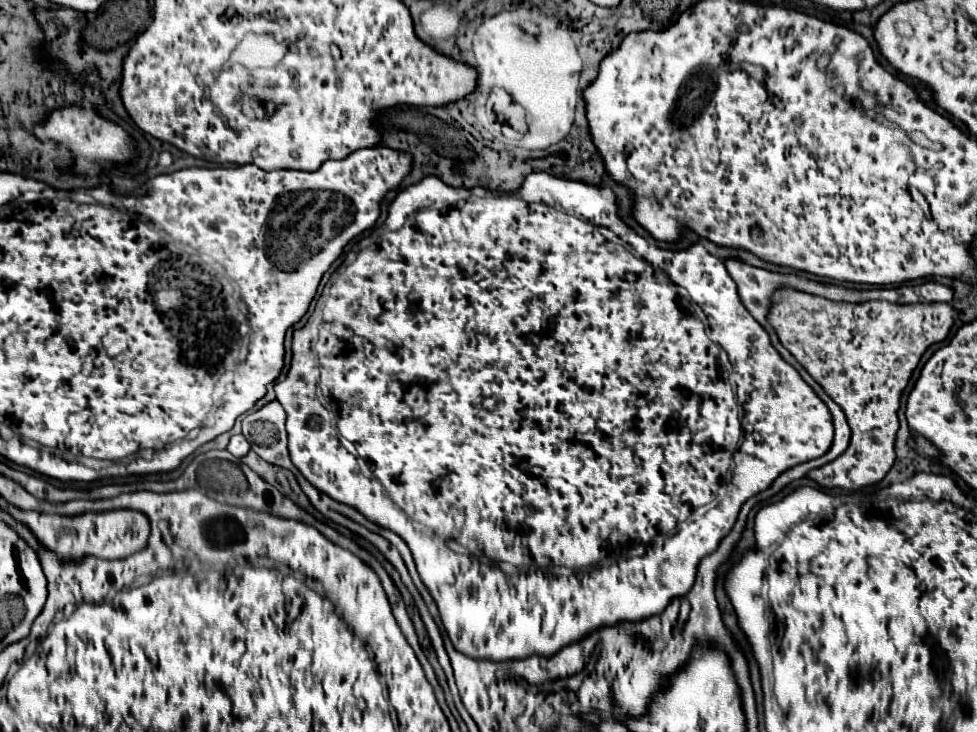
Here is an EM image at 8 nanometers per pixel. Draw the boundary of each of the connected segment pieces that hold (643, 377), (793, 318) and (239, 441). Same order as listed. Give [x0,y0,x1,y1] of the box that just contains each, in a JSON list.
[[274,172,834,662],[768,286,956,490],[228,434,250,458]]

